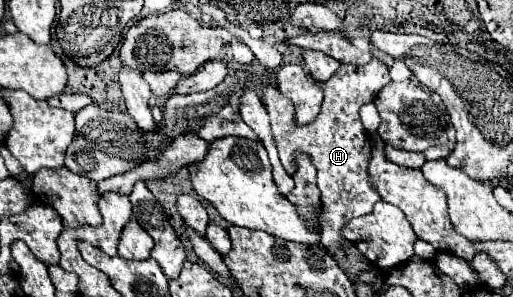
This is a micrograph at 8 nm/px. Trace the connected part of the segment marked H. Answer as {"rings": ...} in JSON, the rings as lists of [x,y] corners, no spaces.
{"rings":[[[372,58],[368,64],[362,66],[342,64],[328,82],[320,84],[324,88],[324,108],[310,124],[304,126],[296,124],[294,106],[278,90],[264,88],[264,96],[262,96],[262,104],[272,122],[272,132],[284,170],[290,176],[296,172],[298,168],[294,162],[296,154],[306,154],[318,170],[318,188],[322,192],[322,214],[320,214],[322,246],[330,252],[332,258],[336,258],[336,262],[342,268],[346,262],[346,258],[340,256],[342,252],[340,242],[344,240],[340,236],[342,228],[354,216],[368,214],[374,208],[374,204],[380,200],[366,170],[372,150],[370,150],[370,136],[360,122],[358,110],[360,106],[372,102],[388,82],[390,82],[388,66],[376,58]]]}

